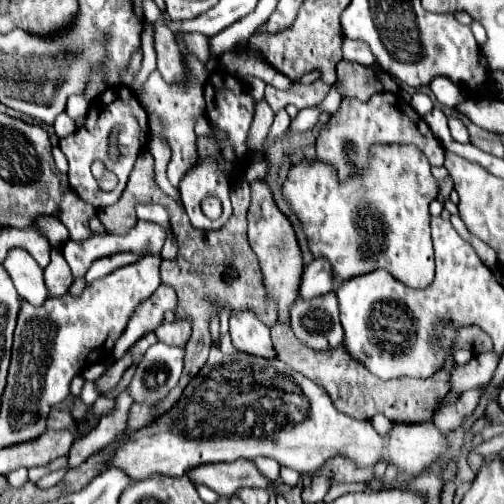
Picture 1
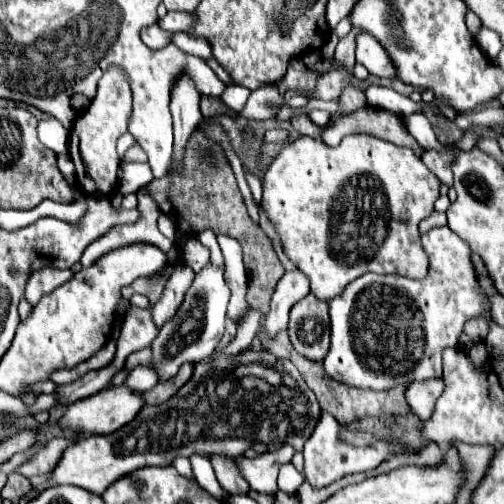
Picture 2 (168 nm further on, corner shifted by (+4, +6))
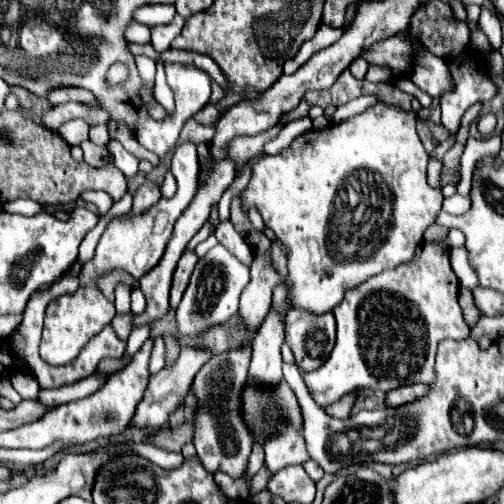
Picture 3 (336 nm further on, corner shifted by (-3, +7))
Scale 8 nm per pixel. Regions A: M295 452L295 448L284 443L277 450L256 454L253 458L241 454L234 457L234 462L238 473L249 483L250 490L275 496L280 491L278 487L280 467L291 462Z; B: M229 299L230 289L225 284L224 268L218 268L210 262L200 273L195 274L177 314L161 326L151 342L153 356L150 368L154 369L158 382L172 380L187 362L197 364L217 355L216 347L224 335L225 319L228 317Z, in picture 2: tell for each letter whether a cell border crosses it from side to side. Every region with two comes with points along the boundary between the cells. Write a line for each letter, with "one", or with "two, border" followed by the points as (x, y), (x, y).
A: one
B: one

